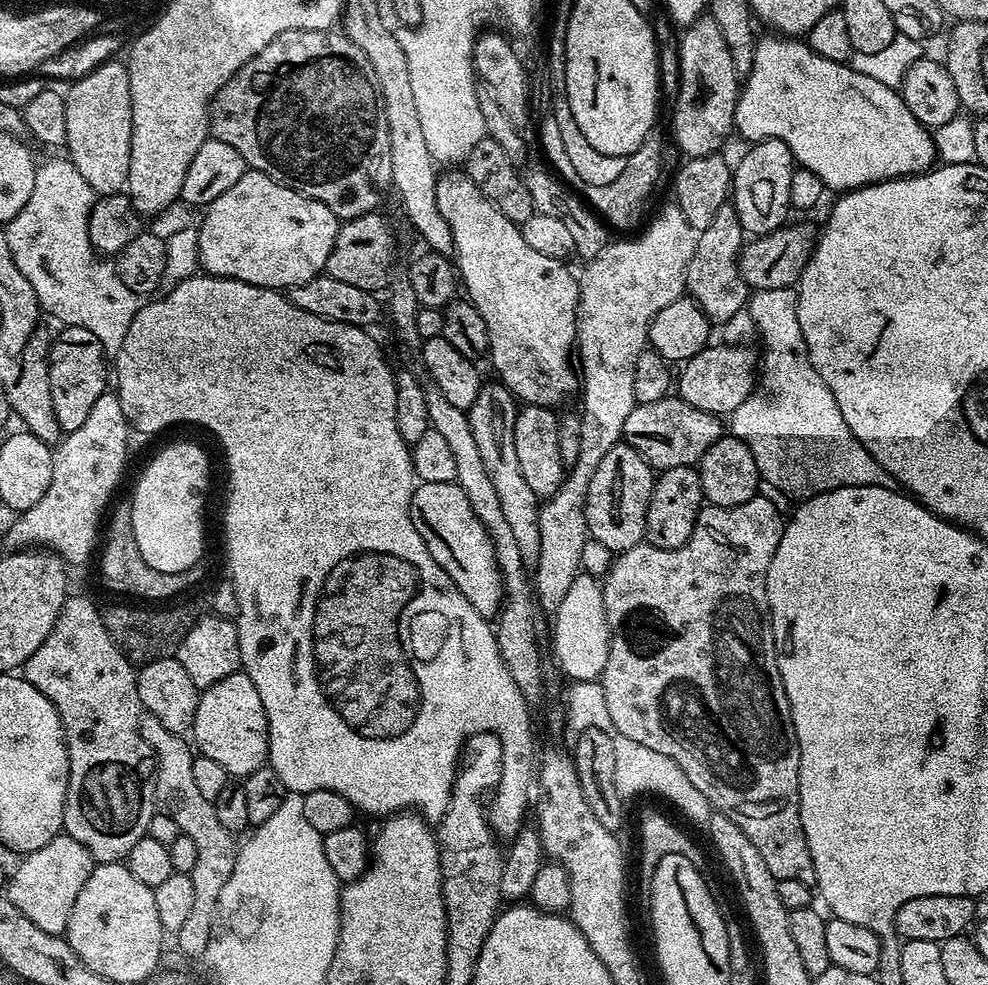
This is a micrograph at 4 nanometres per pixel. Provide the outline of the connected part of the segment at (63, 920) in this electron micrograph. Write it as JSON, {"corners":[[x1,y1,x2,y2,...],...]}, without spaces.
{"corners":[[61,834,46,842,42,850,27,853,21,860,24,861,13,870,8,880,6,894,10,902,14,902,14,906,18,906,38,930,55,936,67,933,70,910,74,910,74,902,94,867,90,850,86,850,82,842]]}

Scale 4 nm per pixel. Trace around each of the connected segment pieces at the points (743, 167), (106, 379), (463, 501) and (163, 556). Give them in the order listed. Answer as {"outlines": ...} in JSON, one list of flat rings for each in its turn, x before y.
{"outlines":[[[757,140,749,148,752,149,740,161,735,161,730,203,736,207,736,217,745,233,766,236,776,228,783,228,789,219,794,161,790,146,781,140]],[[65,327,64,333,46,352,50,370,50,395,54,398,54,418,58,418,61,433,78,430,90,415,94,402,106,391,110,384,110,364,104,350,94,334,86,329]],[[420,482,412,492,408,507,414,530,422,534,430,558,446,570,448,577,458,586,460,595,478,614,492,618,499,613,504,600,504,581,496,565,496,551,488,532,470,506,470,498,455,482]],[[184,440,181,444,168,444,144,469,136,480,136,489,132,492,130,503,132,506,132,525,134,526,134,542,138,542,138,550,142,550,142,558,146,558,146,566,154,566,154,570,174,574,182,570,190,570,196,564,201,563,204,556,204,491,208,488,208,456,196,444]]]}

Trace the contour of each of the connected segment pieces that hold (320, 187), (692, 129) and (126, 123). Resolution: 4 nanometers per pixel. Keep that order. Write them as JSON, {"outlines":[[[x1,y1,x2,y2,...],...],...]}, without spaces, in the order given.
{"outlines":[[[299,28,298,30,283,32,278,38,274,38,259,54,257,54,257,56,250,58,226,83,223,84,223,86,221,86,221,88,218,89,218,91,216,91,216,99,213,100,210,105,210,132,215,139,227,142,229,146,234,146,234,150,238,150,238,154,242,154,245,165,247,165,251,171,266,174,270,178,277,180,282,186,286,186,290,190,294,190,303,196,314,198,318,202,322,202,322,206,330,206,330,210,336,215,336,219,341,222,353,220,359,216,366,216,377,211,376,203,380,200,380,171,385,171,388,159,390,158,390,130,386,126,386,110,384,109,383,102,380,100,380,90,376,79,374,78,374,70,370,66,366,54,362,54,362,50,358,46,354,46,354,42,350,42,347,35,341,34,339,31,329,30,327,32,319,32,318,30,302,30]],[[704,14,696,23,683,29,684,37,680,40,680,93,676,96,676,113,672,116,672,132,676,135,676,144,685,153,685,157,710,156,721,151,724,139,733,135,736,122,736,99,740,97,742,87,738,73,734,70,734,62,722,38,722,30,718,30,718,22,710,14]],[[111,58,78,79,67,89,66,156,97,197,115,196,128,186,132,145,132,103,127,63]]]}

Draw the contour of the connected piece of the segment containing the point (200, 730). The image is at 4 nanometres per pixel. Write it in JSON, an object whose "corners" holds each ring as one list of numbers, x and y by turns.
{"corners":[[243,670,222,678,222,682,214,682,209,688,200,692,200,701,198,710,194,714,191,735,196,736,194,744,199,755,214,758,214,762,218,762,218,766,225,768,229,777,243,778,249,776,254,770,265,767,268,758,266,710,262,706,262,698,258,698,258,686,250,682,250,678]]}

